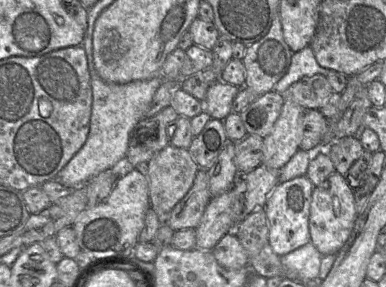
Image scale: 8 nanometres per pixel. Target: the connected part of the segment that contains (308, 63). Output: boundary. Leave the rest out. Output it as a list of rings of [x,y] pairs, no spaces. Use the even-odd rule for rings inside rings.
[[[310,46],[293,53],[290,67],[283,78],[281,78],[274,87],[277,93],[285,92],[293,83],[302,78],[309,78],[314,75],[327,76],[331,70],[321,67]]]

